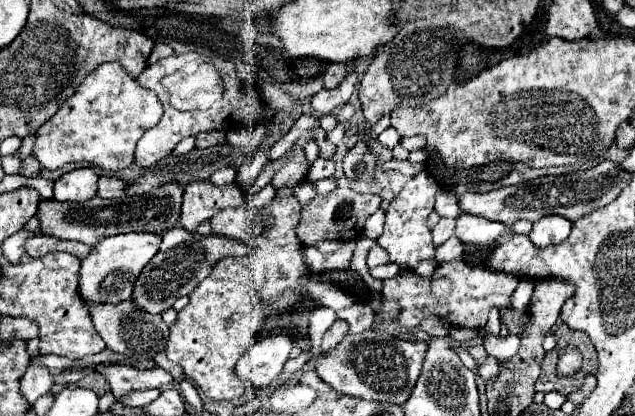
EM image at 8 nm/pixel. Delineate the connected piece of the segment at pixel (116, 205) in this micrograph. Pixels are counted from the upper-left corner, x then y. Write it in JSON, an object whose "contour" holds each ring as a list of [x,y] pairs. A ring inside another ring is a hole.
{"contour":[[[165,184],[153,190],[151,194],[143,196],[125,196],[121,200],[105,200],[105,198],[91,198],[85,202],[59,202],[55,198],[41,200],[37,208],[39,230],[45,236],[61,238],[61,240],[77,240],[89,246],[95,246],[101,238],[121,234],[121,232],[165,232],[177,226],[179,212],[181,212],[181,198],[183,186],[181,184]]]}

